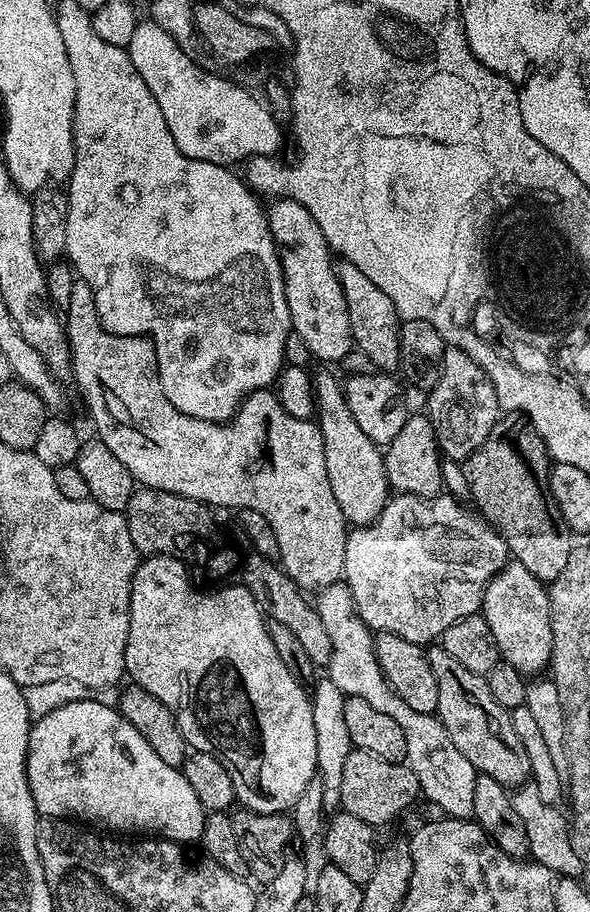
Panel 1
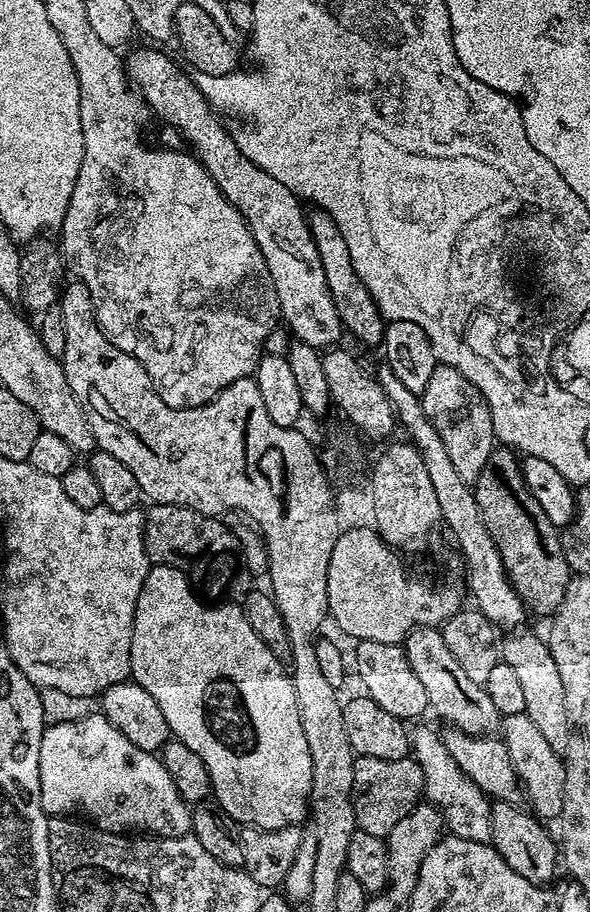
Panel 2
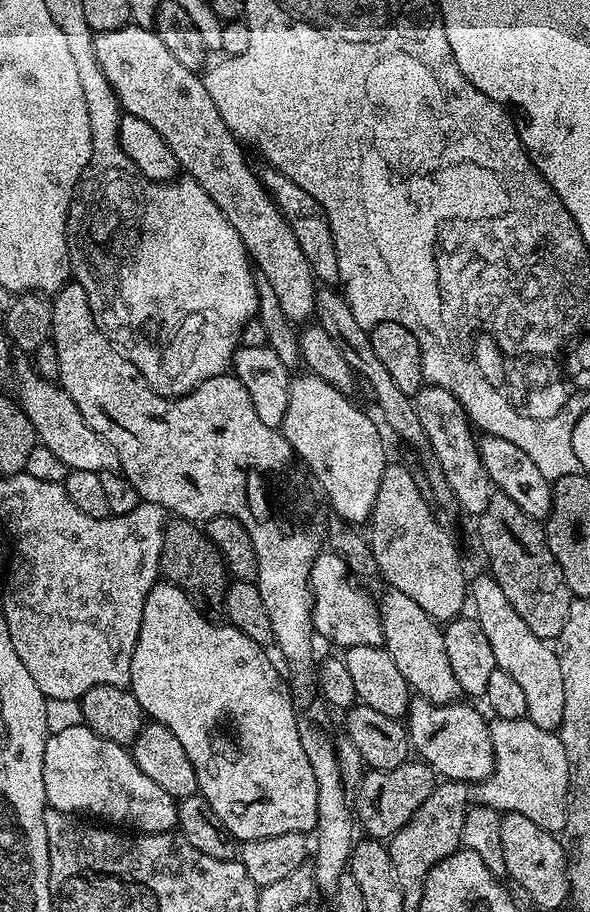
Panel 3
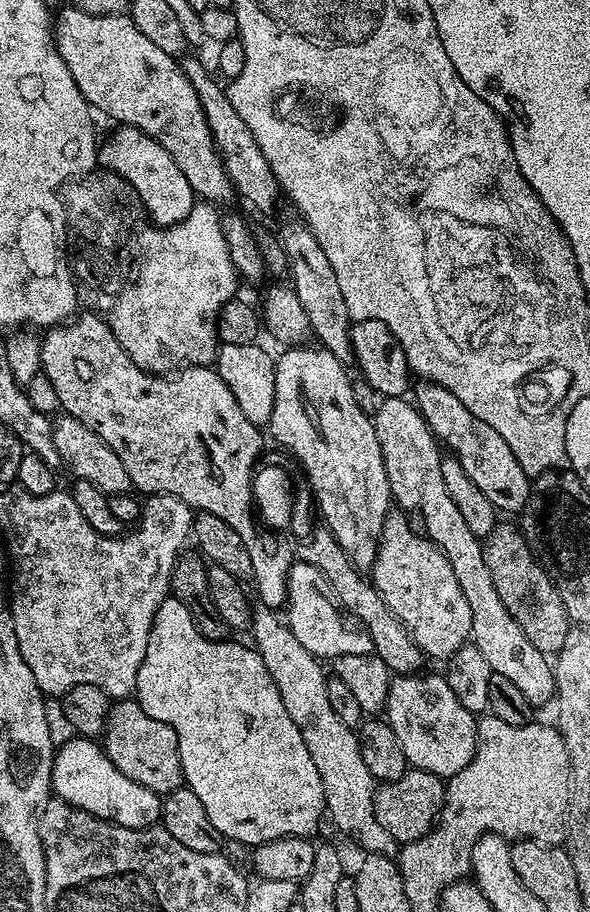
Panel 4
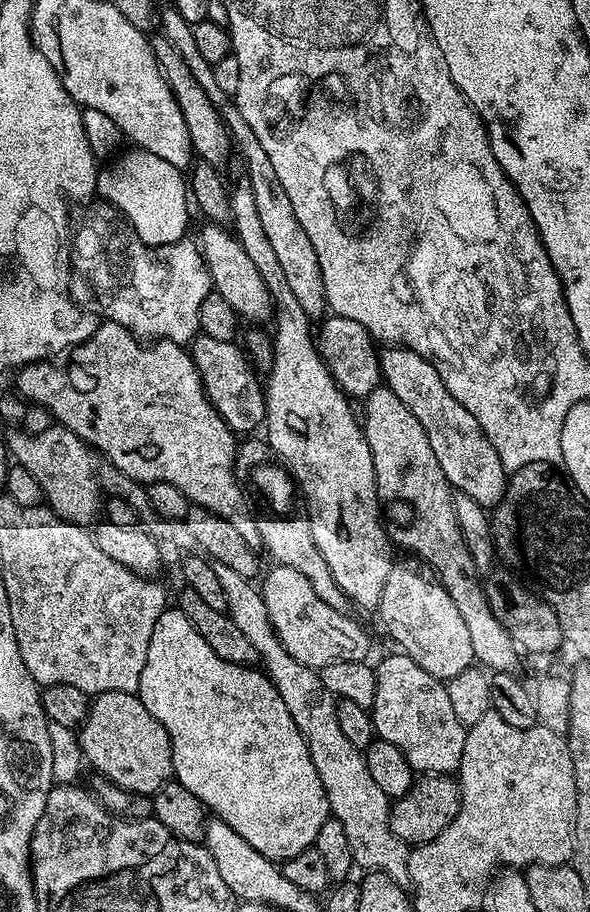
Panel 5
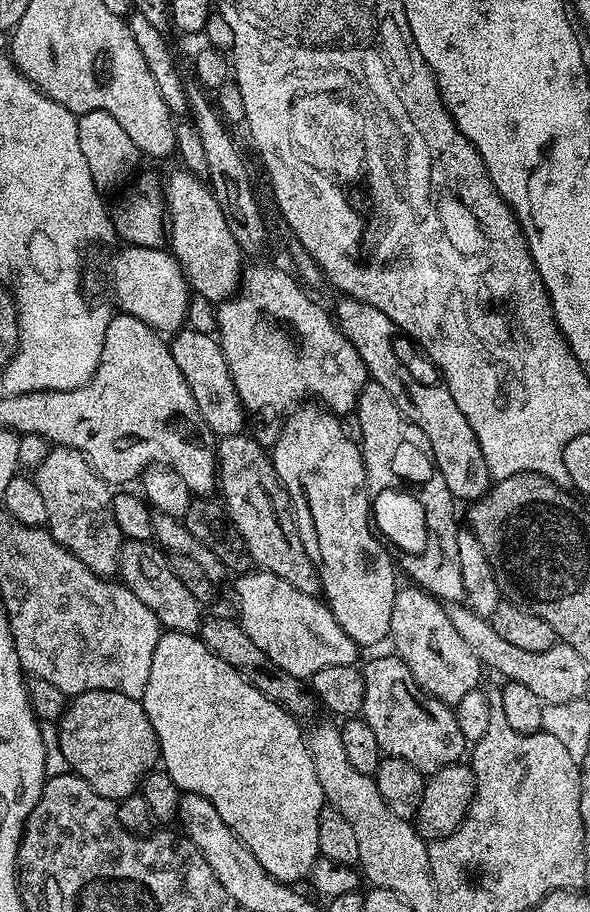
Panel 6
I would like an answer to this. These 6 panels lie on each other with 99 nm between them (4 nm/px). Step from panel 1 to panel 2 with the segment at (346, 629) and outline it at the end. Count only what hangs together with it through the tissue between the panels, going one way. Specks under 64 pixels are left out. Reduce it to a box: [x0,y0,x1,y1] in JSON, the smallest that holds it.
[410,727,493,844]

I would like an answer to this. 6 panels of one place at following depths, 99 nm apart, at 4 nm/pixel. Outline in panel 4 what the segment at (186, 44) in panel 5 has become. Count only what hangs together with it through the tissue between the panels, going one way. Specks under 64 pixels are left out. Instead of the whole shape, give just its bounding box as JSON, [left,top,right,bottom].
[274,220,353,366]

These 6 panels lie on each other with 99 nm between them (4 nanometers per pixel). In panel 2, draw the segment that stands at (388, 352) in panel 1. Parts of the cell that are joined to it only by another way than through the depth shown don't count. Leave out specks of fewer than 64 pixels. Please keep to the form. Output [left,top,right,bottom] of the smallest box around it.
[307,210,386,345]

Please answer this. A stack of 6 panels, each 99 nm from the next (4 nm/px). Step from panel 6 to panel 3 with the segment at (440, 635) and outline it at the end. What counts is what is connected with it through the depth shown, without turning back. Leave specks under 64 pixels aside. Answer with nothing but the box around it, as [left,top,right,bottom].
[370,463,470,622]

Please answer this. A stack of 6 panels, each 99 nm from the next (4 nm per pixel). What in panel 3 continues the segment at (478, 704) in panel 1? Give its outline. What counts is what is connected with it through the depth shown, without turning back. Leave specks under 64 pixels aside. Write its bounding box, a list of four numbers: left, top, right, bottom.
[378,587,461,704]

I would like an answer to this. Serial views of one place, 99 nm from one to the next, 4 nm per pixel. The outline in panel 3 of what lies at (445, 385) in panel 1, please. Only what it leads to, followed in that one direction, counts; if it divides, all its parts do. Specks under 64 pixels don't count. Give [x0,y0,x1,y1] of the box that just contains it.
[414,383,494,518]

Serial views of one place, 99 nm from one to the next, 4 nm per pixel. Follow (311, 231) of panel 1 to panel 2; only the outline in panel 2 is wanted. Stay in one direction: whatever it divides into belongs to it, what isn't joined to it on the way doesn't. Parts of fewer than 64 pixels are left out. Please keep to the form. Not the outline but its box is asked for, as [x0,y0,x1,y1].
[126,46,342,350]

